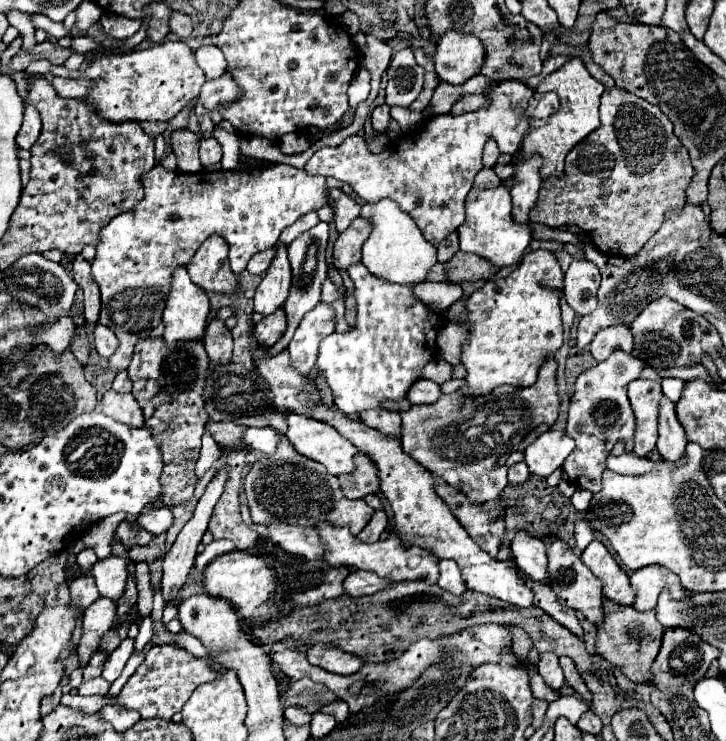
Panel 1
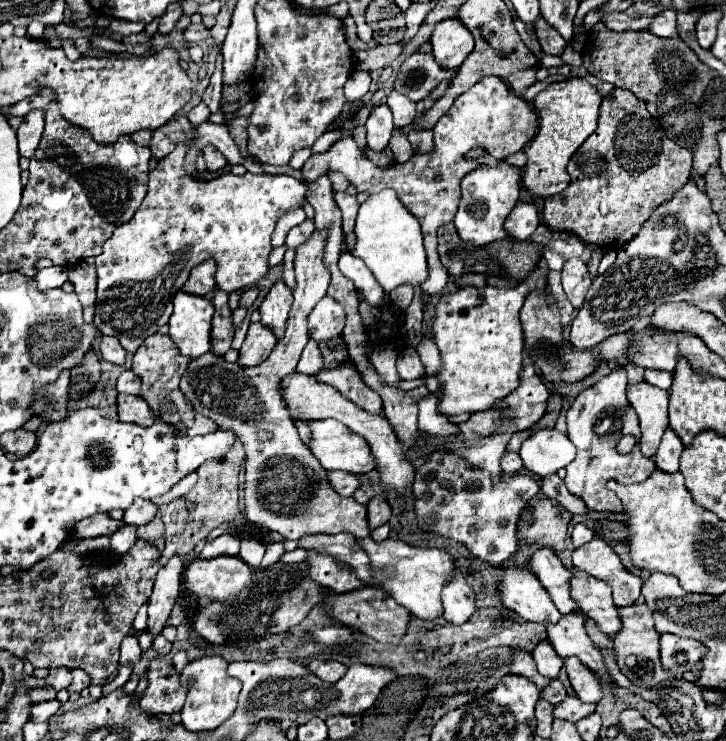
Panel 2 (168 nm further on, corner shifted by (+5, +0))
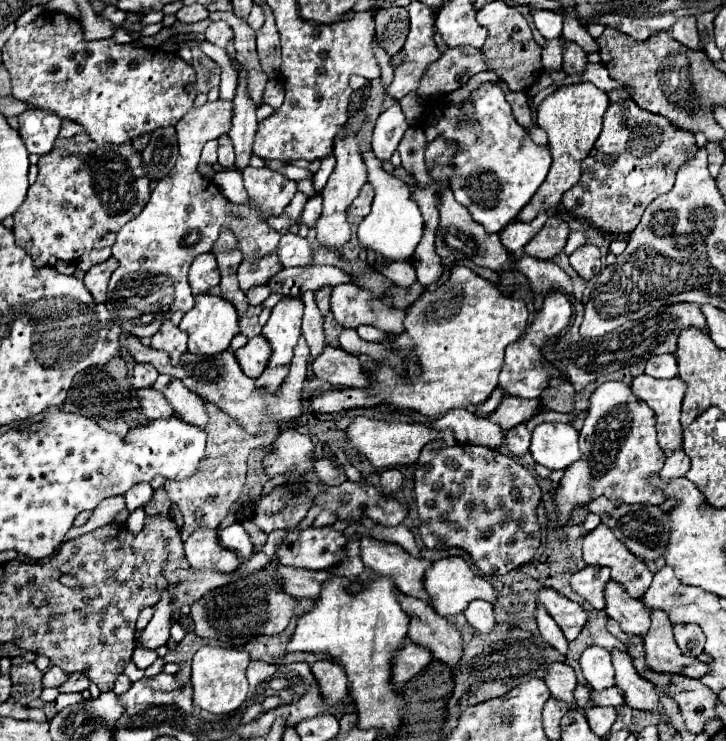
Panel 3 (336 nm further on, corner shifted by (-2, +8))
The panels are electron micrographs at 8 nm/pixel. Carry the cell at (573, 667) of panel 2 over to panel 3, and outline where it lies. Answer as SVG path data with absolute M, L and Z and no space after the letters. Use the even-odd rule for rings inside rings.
M590 646L580 656L580 666L586 682L592 690L604 690L614 686L614 668L610 662L610 652L600 646Z

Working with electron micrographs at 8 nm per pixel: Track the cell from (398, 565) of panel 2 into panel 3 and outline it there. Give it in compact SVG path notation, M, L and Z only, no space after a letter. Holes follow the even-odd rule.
M448 556L448 558L440 558L440 560L432 562L432 566L426 570L426 574L422 578L422 584L430 596L434 612L438 612L440 616L464 612L464 608L472 600L488 600L492 604L496 600L496 592L494 592L492 584L486 582L482 576L476 576L462 556Z

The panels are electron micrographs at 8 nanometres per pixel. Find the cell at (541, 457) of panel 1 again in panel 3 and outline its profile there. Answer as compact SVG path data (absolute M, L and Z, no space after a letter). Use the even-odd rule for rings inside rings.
M540 424L532 432L530 454L550 470L568 468L580 458L578 432L572 424Z

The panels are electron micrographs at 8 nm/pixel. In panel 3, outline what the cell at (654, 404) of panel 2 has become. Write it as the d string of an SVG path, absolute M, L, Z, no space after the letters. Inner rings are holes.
M646 374L633 378L631 389L637 398L646 402L656 414L658 444L664 452L672 452L682 446L680 406L686 392L686 384L680 378L660 380Z

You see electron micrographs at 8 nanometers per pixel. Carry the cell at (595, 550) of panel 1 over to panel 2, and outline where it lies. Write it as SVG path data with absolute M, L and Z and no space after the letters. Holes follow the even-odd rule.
M597 536L573 552L573 566L607 582L613 588L615 604L621 608L635 604L641 594L641 578L629 574L613 548Z

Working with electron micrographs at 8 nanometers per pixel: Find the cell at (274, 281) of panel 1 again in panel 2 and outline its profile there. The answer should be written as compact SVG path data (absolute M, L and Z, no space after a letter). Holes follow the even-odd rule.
M277 282L277 284L267 292L267 296L263 298L263 302L261 302L261 306L259 306L261 324L265 324L267 328L271 328L277 340L281 340L283 334L285 334L291 304L293 304L293 294L291 294L291 290L285 286L285 282Z

